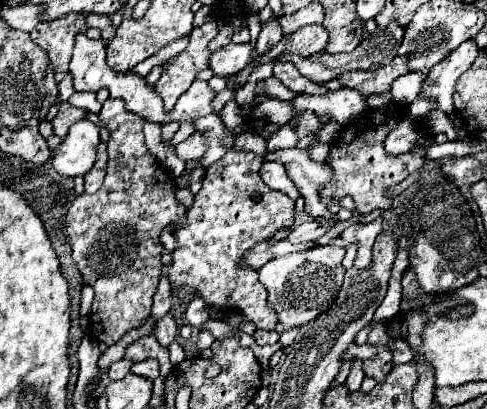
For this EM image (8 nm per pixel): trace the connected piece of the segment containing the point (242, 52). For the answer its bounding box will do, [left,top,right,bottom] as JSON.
[208,42,252,78]

